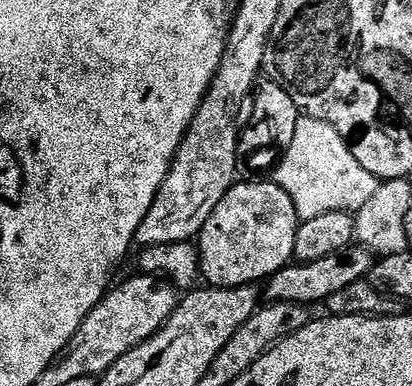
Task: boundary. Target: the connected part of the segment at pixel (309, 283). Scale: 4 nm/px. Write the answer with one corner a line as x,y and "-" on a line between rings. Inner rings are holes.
350,246
343,250
335,250
327,254
327,258
315,258
315,262
290,262
280,268
274,276
270,276
263,284
263,296
269,302
291,302
306,306
324,305
331,294
339,294
339,290
351,286
351,282
359,282
368,277
375,263
374,253
368,248

